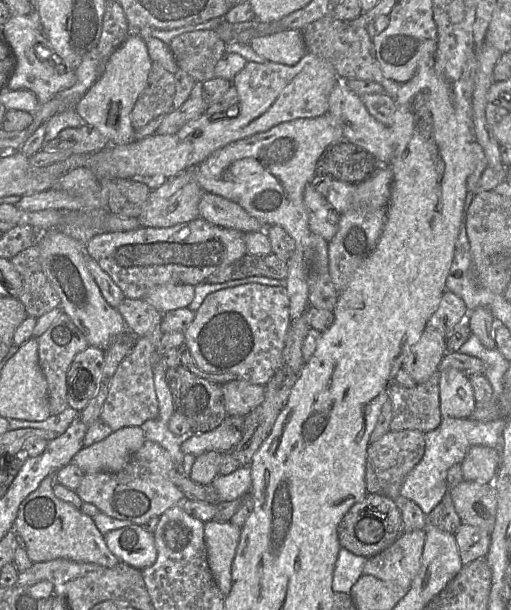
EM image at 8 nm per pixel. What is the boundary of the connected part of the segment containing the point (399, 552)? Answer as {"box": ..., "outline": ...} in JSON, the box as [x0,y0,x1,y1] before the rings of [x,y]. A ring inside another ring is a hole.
{"box":[363,530,425,589],"outline":[[[425,530],[404,531],[388,548],[368,558],[363,574],[409,589],[420,568],[425,538]]]}

